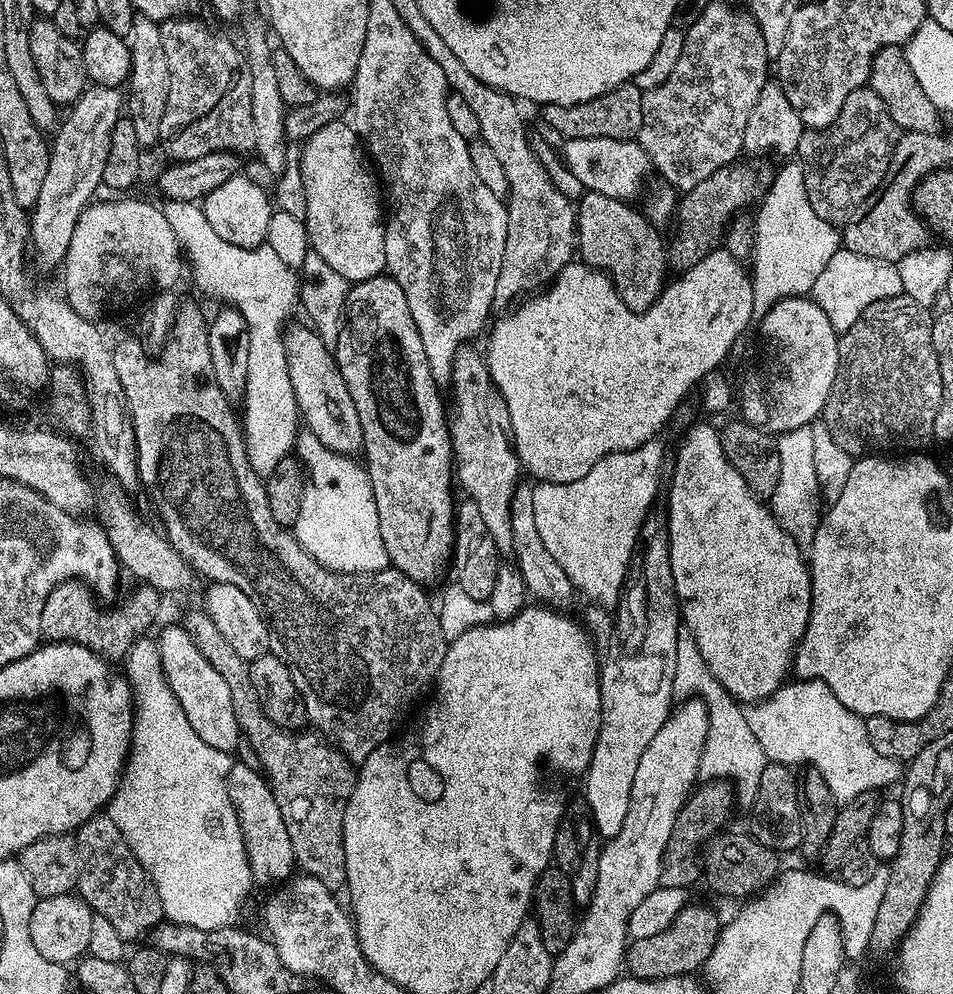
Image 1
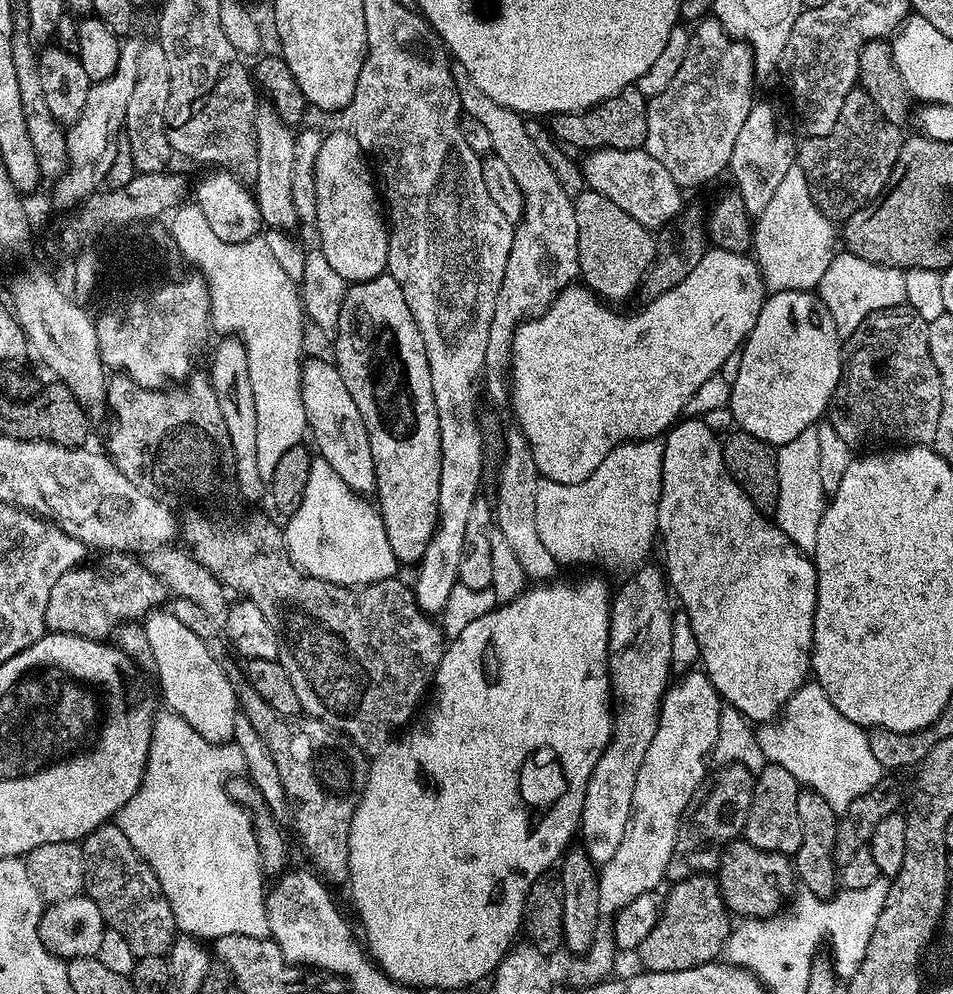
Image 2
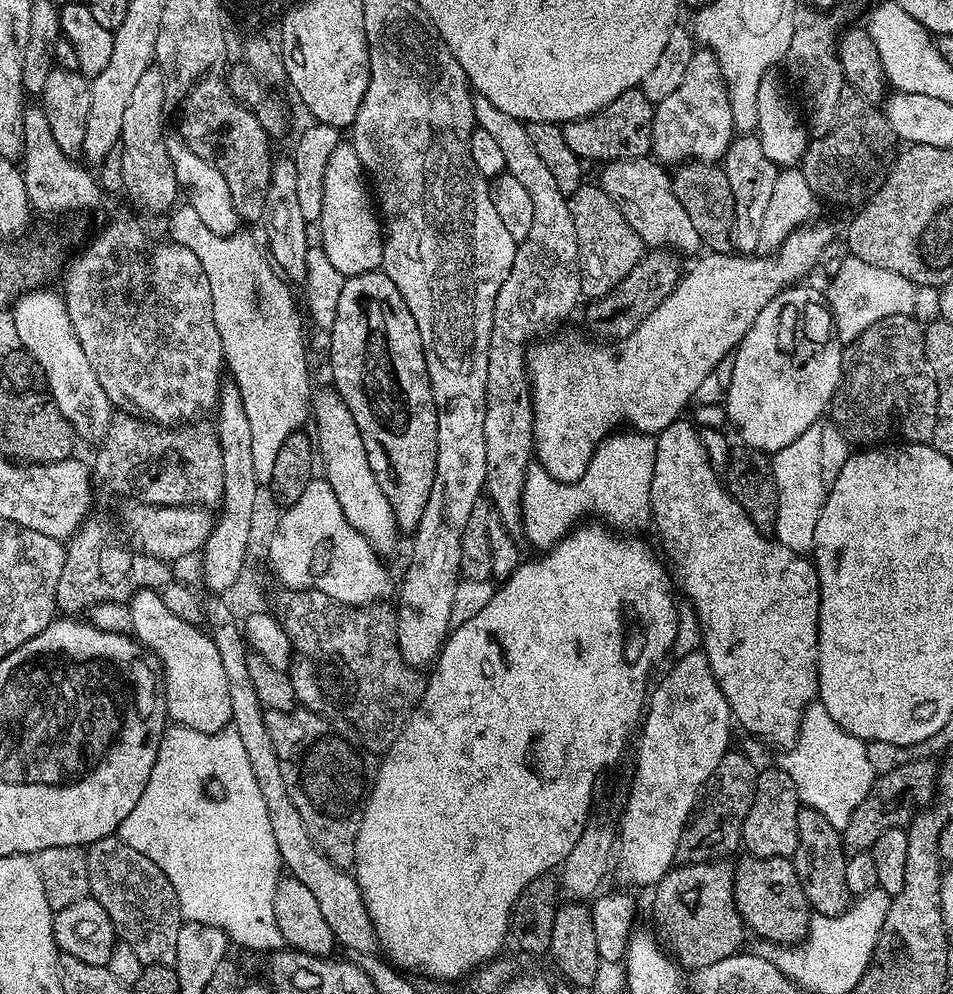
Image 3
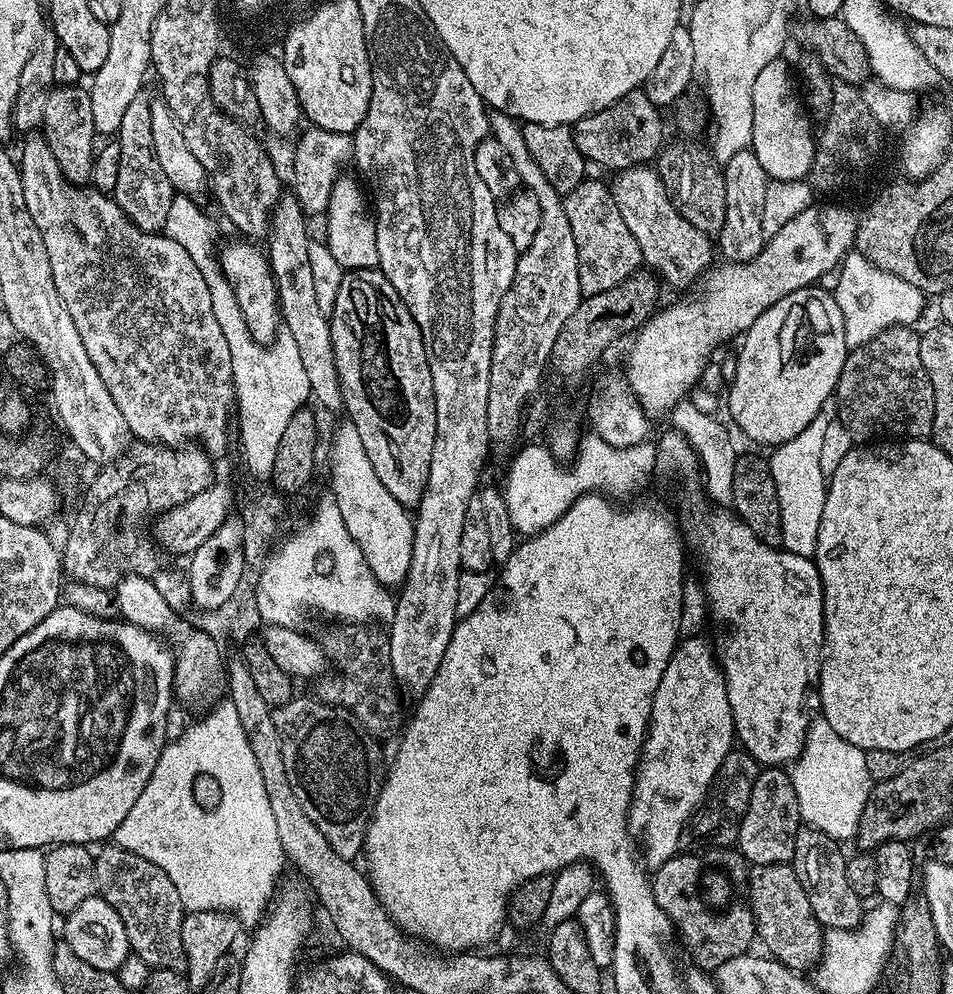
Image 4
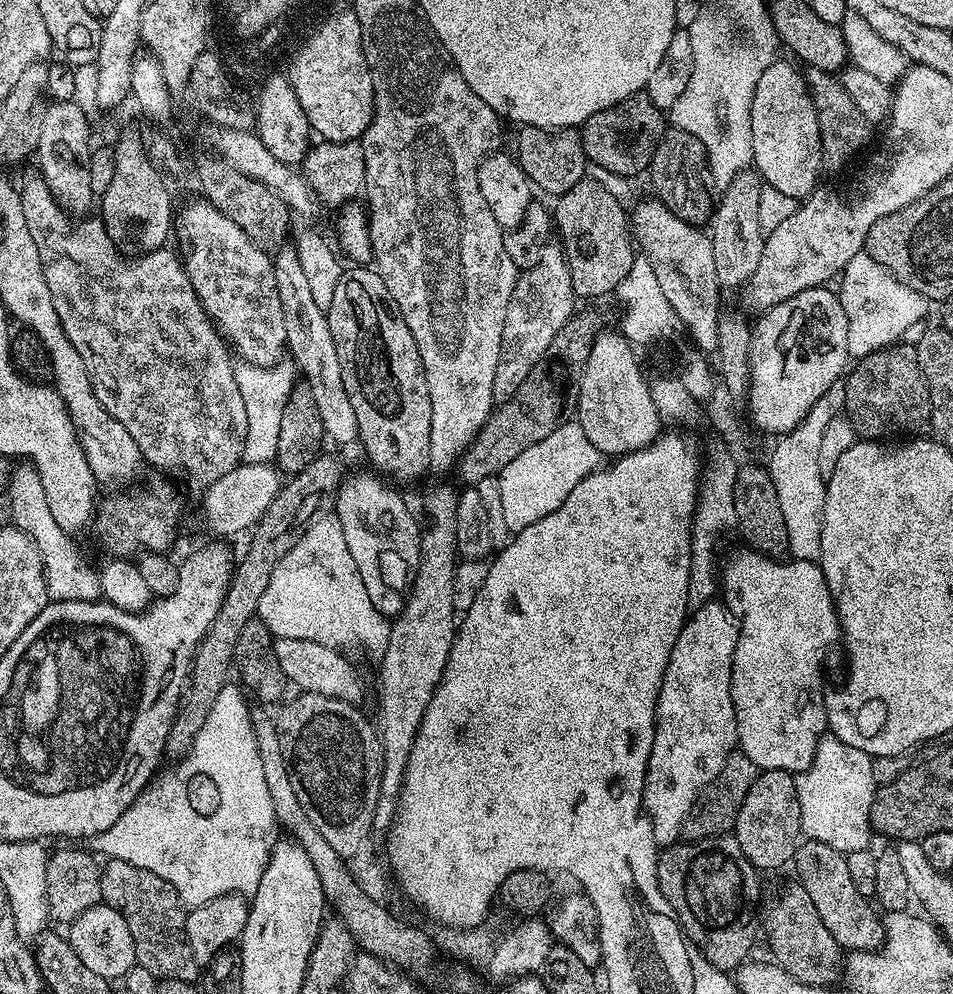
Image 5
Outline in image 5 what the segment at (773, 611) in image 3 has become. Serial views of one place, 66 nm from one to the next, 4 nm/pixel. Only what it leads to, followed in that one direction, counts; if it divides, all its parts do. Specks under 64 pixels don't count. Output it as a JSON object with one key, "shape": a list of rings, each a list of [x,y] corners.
{"shape":[[[743,550],[728,565],[722,568],[722,602],[734,614],[734,618],[740,623],[740,637],[738,646],[732,655],[732,701],[734,702],[734,714],[736,715],[736,739],[739,751],[754,762],[760,770],[786,770],[793,774],[799,774],[814,762],[814,754],[818,750],[818,742],[821,736],[828,732],[828,715],[824,705],[826,687],[820,677],[820,671],[824,668],[824,655],[832,648],[832,643],[841,639],[840,619],[836,613],[836,603],[832,600],[830,590],[826,586],[826,578],[822,574],[819,563],[811,560],[794,560],[791,558],[773,558],[763,556],[760,552]]]}

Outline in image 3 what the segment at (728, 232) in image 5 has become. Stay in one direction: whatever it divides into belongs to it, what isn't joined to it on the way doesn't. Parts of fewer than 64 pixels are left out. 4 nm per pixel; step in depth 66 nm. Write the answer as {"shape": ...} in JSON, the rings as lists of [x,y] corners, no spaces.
{"shape":[[[740,134],[733,139],[732,145],[726,150],[722,167],[726,179],[730,181],[730,190],[734,194],[734,230],[732,231],[732,239],[735,251],[740,254],[755,253],[760,247],[758,234],[762,234],[762,221],[774,191],[778,165],[770,158],[766,158],[766,154],[763,153],[762,142],[756,134]]]}

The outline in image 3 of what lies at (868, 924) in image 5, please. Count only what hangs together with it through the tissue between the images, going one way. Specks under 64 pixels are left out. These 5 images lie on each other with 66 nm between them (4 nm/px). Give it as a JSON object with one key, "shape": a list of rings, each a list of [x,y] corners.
{"shape":[[[801,807],[798,814],[798,850],[794,857],[796,873],[808,899],[808,907],[817,916],[840,916],[848,911],[850,897],[846,886],[846,862],[841,829],[830,826],[813,808]]]}

